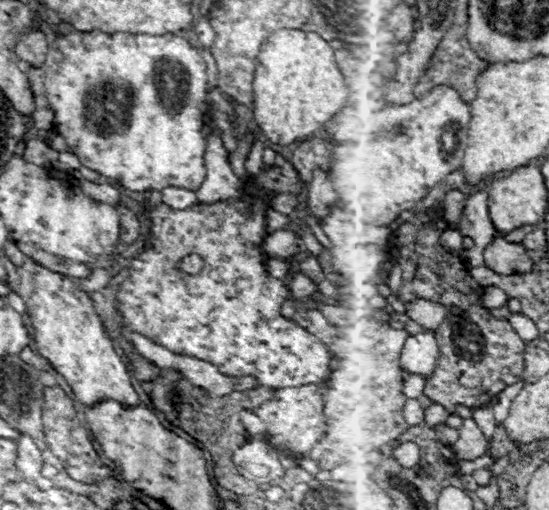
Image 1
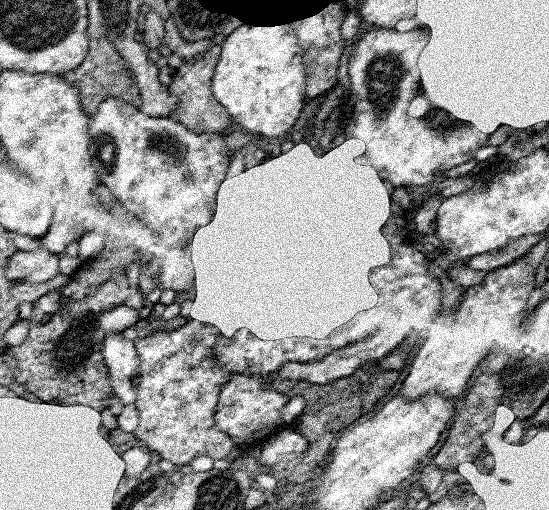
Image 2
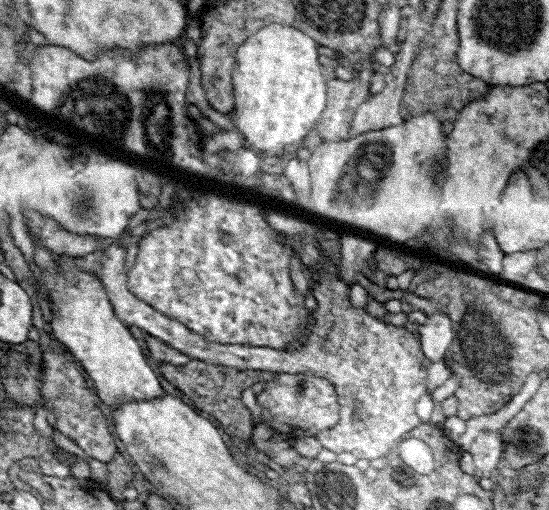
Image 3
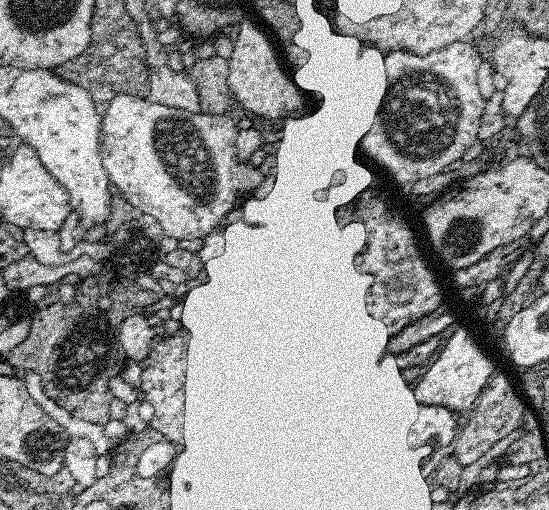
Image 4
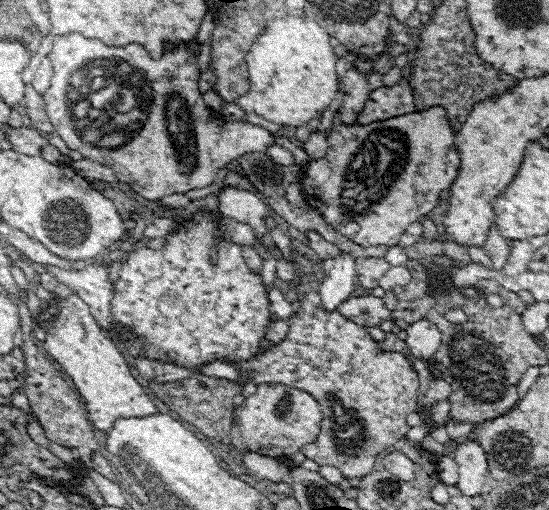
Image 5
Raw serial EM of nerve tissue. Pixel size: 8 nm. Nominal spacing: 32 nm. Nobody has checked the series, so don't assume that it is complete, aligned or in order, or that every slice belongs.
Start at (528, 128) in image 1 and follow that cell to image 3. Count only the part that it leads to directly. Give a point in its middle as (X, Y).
(490, 140)

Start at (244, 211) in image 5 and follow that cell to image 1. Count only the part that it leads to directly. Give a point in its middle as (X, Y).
(222, 185)

